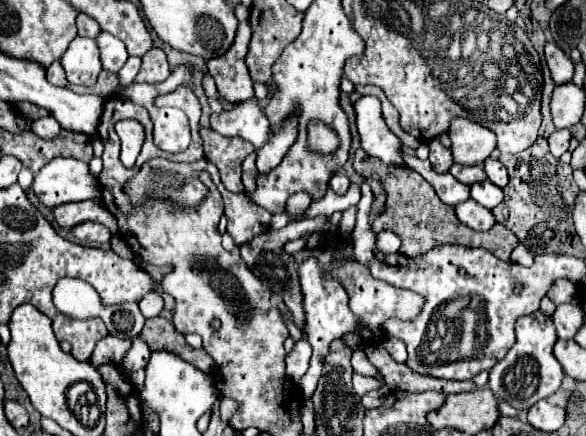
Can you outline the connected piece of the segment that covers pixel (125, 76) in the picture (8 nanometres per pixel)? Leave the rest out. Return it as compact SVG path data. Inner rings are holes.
M130 56L130 58L128 58L128 62L124 64L122 70L120 70L120 76L118 76L120 86L130 86L130 84L134 82L134 78L136 78L141 64L141 58L136 58L136 56Z

